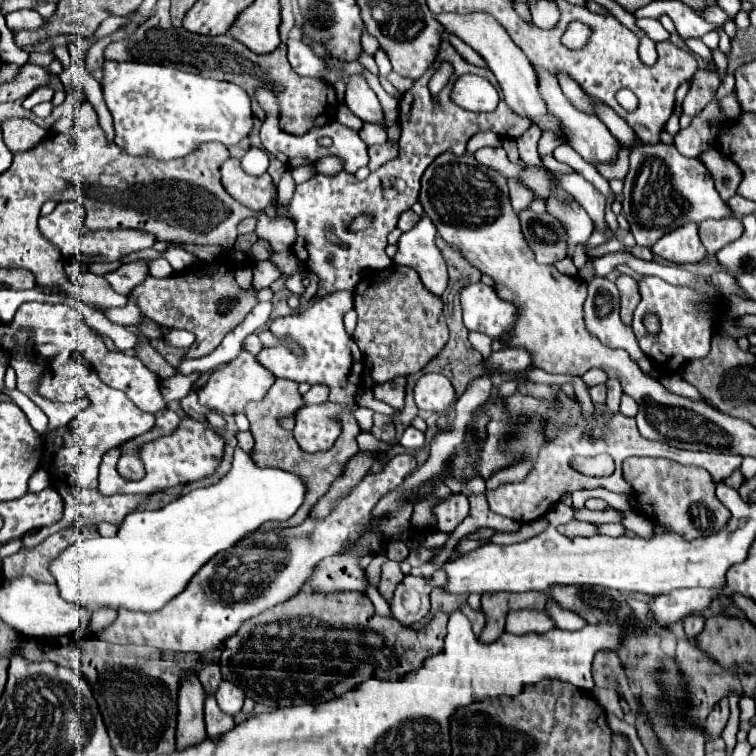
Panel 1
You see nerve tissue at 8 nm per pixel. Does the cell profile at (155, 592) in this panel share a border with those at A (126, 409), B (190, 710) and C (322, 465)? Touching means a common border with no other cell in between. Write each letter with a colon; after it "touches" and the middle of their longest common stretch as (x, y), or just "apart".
A: touches (126, 515)
B: apart
C: touches (285, 470)

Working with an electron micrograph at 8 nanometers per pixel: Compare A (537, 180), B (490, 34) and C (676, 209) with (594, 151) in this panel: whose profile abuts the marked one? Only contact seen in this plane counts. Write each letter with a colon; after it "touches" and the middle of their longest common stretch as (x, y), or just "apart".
A: apart
B: touches (547, 108)
C: touches (608, 129)

